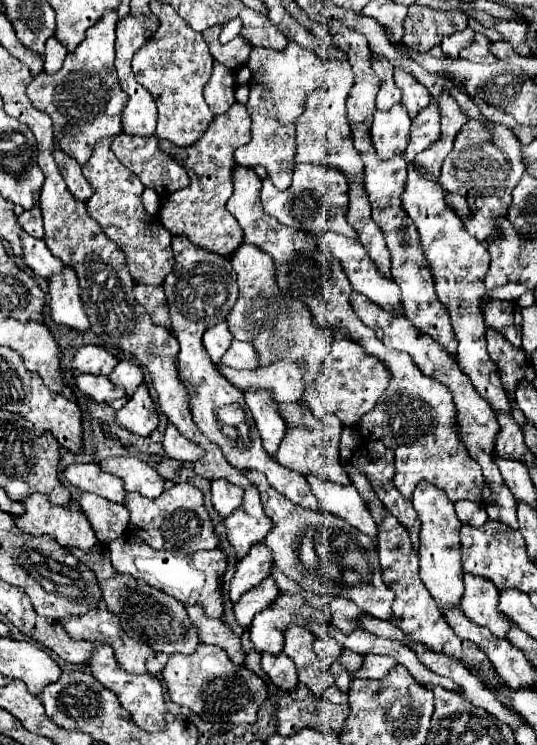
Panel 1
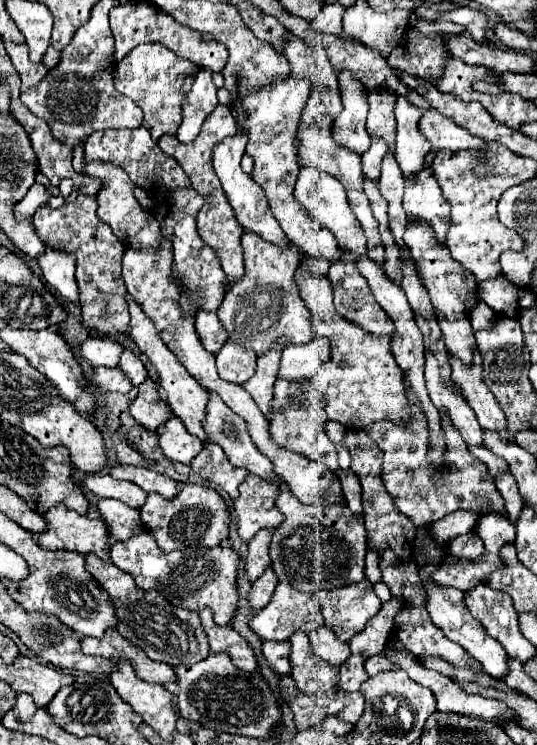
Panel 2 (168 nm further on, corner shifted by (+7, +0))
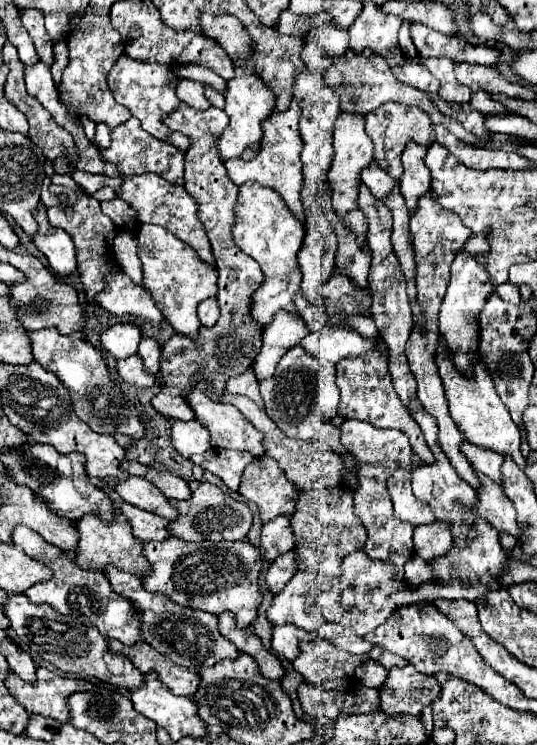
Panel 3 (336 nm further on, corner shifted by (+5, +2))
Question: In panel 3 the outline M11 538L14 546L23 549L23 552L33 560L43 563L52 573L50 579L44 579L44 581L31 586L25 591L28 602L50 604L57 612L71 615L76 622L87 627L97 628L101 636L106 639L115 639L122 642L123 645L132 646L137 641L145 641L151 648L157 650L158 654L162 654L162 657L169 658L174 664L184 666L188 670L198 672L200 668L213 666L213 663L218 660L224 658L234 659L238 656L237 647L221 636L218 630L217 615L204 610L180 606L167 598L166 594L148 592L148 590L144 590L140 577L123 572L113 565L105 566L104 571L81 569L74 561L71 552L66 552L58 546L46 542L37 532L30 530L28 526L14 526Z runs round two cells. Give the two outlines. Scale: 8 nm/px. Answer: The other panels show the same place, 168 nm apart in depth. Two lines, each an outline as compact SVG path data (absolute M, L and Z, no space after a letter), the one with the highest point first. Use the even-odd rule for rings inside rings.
M17 525L11 534L12 543L23 552L43 563L51 570L52 577L31 586L25 591L28 602L33 604L50 604L57 612L71 617L87 627L97 628L101 636L106 639L115 639L123 645L132 646L137 641L142 641L140 633L140 619L131 603L111 590L111 585L105 577L104 571L81 569L74 561L71 552L61 550L46 542L37 532L28 526Z
M113 565L105 566L104 574L111 590L126 598L139 616L142 641L147 642L162 657L169 658L178 666L198 672L200 668L213 666L218 660L234 659L238 656L237 647L221 636L217 615L180 606L167 598L166 594L148 592L144 590L140 577L123 572Z

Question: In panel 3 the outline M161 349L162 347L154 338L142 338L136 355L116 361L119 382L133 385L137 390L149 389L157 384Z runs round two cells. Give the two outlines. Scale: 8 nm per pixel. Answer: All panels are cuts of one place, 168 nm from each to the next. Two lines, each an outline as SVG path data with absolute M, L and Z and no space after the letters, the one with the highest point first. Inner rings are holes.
M142 338L136 355L141 357L145 373L152 374L152 376L159 376L161 349L162 347L154 338Z
M139 355L117 360L116 363L116 371L117 374L119 374L119 382L121 382L121 384L133 385L137 390L144 388L149 389L157 384L158 376L152 376L152 374L145 373Z

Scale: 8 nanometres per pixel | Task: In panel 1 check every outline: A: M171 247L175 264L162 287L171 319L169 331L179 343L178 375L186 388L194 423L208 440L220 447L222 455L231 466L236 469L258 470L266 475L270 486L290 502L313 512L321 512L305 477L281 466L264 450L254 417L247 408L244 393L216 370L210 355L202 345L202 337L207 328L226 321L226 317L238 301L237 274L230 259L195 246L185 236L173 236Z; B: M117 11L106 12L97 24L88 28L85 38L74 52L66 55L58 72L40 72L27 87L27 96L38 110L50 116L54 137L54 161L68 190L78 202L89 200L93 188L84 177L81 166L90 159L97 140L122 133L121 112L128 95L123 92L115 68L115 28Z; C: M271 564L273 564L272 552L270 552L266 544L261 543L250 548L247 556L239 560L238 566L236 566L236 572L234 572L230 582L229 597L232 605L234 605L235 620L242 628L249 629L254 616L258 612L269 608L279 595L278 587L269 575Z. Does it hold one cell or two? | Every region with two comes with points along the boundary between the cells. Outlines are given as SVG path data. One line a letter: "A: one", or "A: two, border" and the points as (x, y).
A: one
B: two, border (55, 146), (67, 153), (80, 166)
C: two, border (269, 575), (246, 591), (234, 605)

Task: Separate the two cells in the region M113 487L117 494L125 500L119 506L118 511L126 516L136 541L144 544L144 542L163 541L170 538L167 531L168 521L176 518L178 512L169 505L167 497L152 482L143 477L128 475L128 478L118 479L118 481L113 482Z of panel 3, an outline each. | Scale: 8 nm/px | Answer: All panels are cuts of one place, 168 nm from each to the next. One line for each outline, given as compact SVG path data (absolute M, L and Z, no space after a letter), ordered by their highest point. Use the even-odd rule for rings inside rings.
M128 475L128 478L113 482L113 487L127 504L137 506L137 509L155 514L166 521L178 515L177 510L169 505L167 497L143 477Z
M125 501L119 506L118 511L123 516L126 516L128 524L131 526L133 537L139 543L163 541L166 538L170 538L166 519L157 517L157 515L145 510L137 509L137 506L127 504Z

